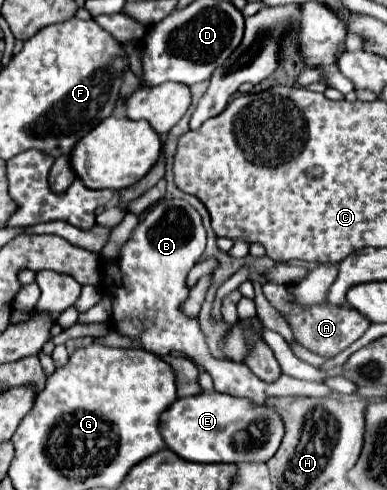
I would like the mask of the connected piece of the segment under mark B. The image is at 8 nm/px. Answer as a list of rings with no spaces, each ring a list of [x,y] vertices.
[[[161,201],[153,205],[143,223],[139,221],[133,237],[121,247],[119,259],[105,267],[103,291],[113,297],[113,327],[119,335],[139,343],[141,349],[159,357],[171,351],[185,353],[197,365],[203,365],[215,381],[215,391],[237,397],[249,397],[257,405],[263,405],[269,395],[307,395],[329,397],[333,391],[325,383],[301,381],[289,375],[281,375],[275,383],[261,381],[245,363],[215,359],[205,343],[197,317],[183,313],[183,303],[189,297],[187,273],[199,261],[205,249],[205,227],[199,213],[183,201],[179,207],[161,207]]]

